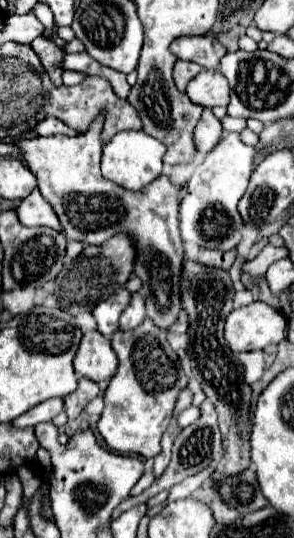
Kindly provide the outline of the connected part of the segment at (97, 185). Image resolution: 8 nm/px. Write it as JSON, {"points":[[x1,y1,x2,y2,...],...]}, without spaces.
{"points":[[96,118,86,134,74,138,56,134,56,136,34,136,24,138,16,146,28,168,38,178,38,190,54,208,64,236,68,240,78,240,82,244,102,244,118,232,132,236,138,256,134,274,148,284,146,294,146,312,148,318,162,330,176,320,180,312,180,270,186,260,180,228,178,228,178,198,180,188,174,186,168,176,158,176,146,188,130,192,118,184,106,180,100,174,100,130,102,120]]}

